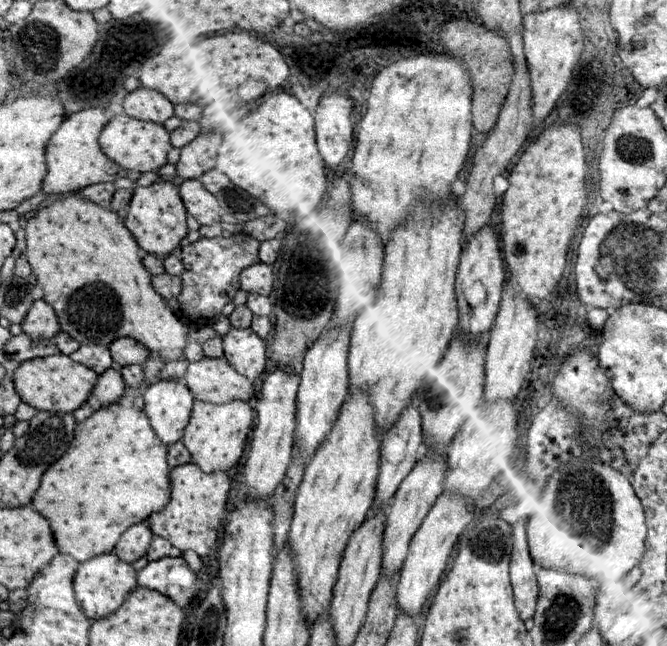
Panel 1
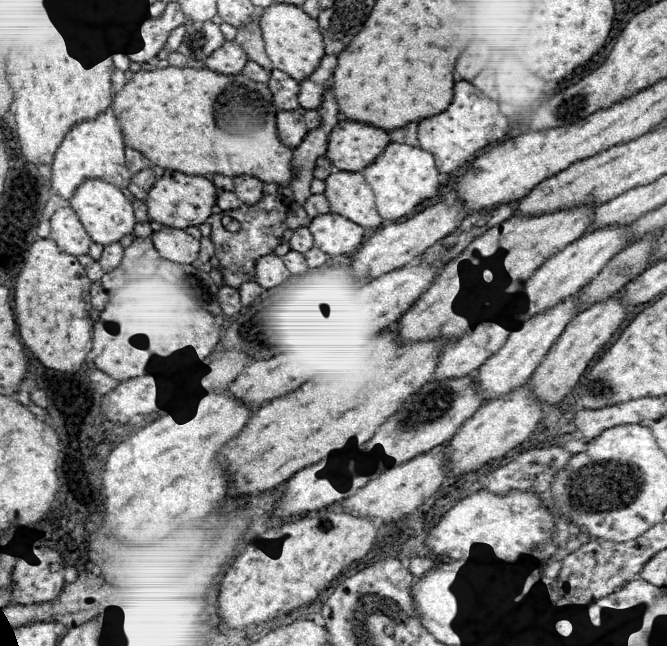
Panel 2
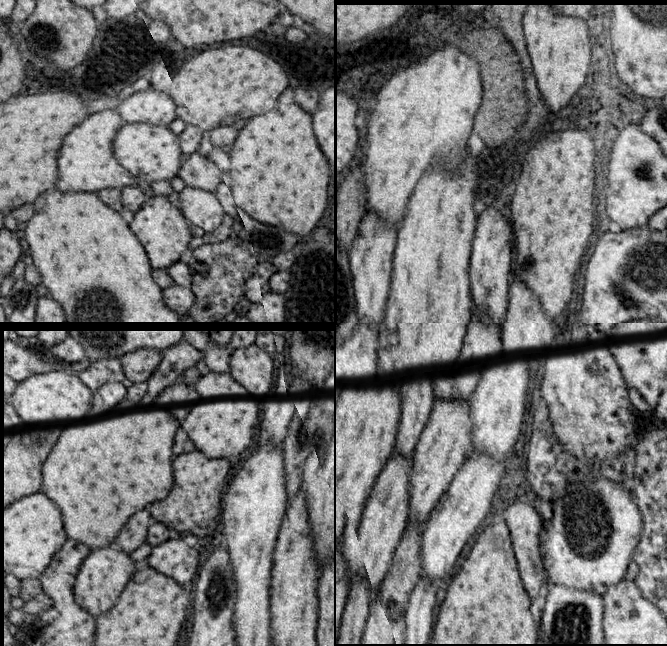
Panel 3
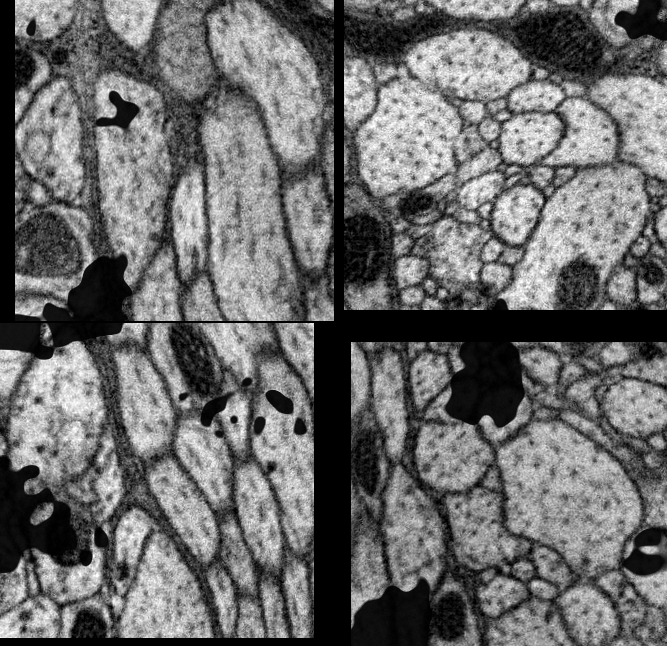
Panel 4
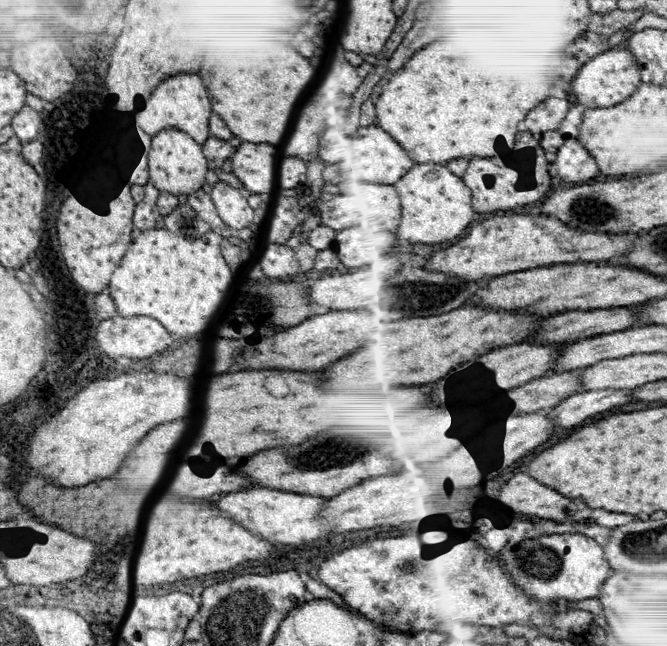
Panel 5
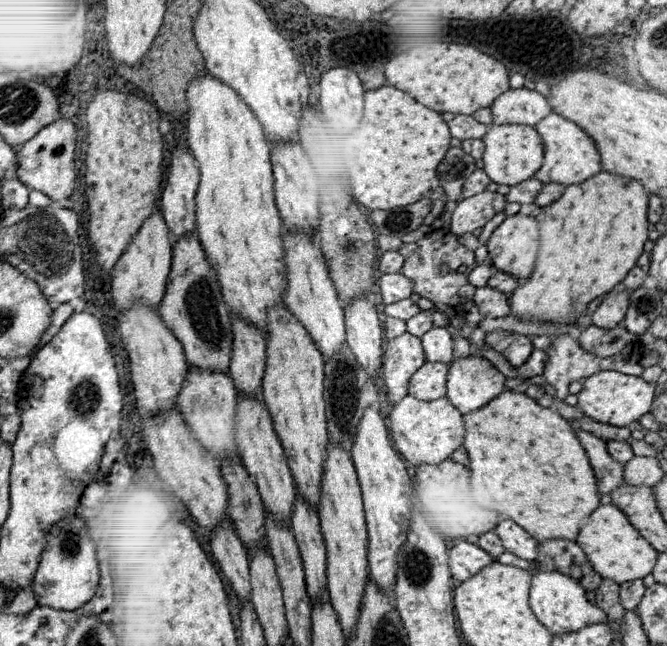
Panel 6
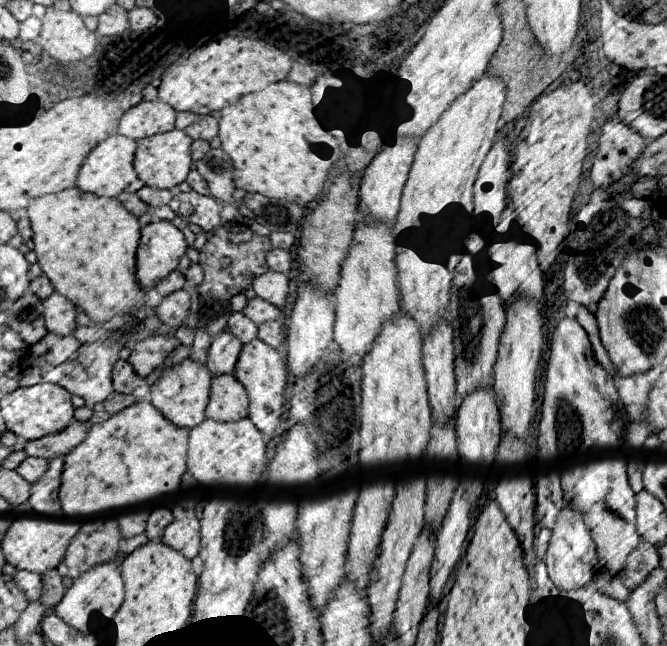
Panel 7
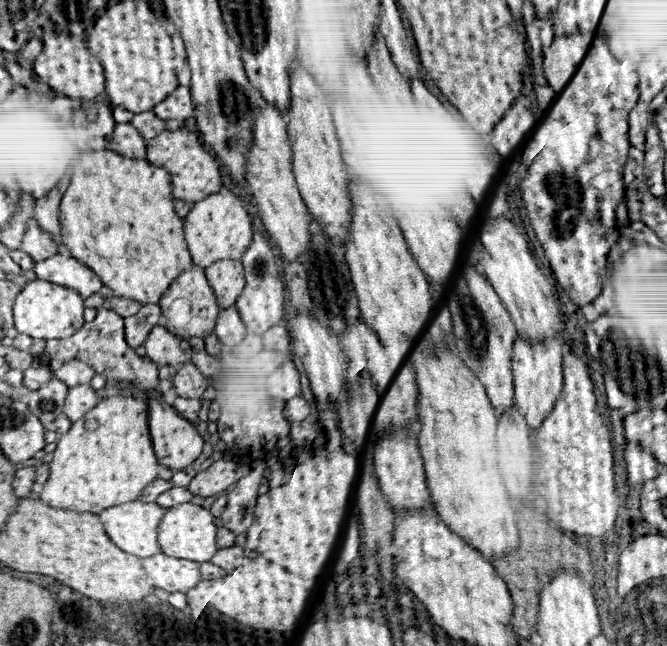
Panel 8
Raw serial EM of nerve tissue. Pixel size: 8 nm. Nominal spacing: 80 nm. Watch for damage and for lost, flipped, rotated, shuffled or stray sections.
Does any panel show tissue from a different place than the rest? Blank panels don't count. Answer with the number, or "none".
none

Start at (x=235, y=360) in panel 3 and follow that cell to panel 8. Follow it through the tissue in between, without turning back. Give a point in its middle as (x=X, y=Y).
(x=261, y=302)

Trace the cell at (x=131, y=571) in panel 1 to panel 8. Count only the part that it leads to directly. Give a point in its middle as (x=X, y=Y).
(x=68, y=67)

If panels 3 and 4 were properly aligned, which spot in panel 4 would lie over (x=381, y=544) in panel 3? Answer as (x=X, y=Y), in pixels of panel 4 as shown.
(x=264, y=549)

